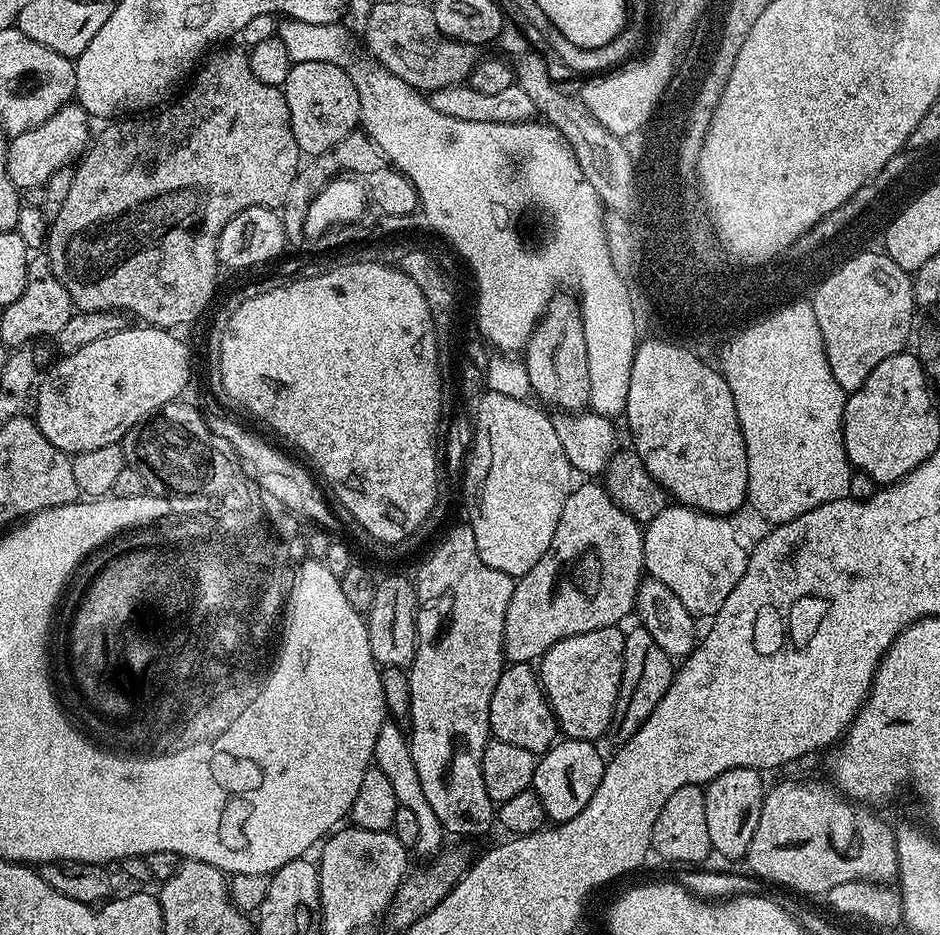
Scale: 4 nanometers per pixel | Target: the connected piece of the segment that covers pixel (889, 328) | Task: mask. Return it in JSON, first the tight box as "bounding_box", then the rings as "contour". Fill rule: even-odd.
{"bounding_box":[816,250,917,394],"contour":[[[880,250],[860,254],[859,260],[853,261],[821,288],[816,313],[824,329],[826,358],[845,394],[859,390],[866,378],[874,374],[878,362],[886,362],[886,358],[909,347],[912,315],[917,312],[912,276]]]}

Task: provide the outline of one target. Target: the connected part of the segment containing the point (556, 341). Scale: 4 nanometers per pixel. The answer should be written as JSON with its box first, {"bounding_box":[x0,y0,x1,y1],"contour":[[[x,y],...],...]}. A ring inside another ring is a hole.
{"bounding_box":[522,294,590,413],"contour":[[[563,294],[553,296],[544,309],[543,316],[536,321],[536,328],[528,339],[522,359],[529,372],[532,392],[536,396],[540,395],[545,400],[545,405],[553,404],[556,410],[563,410],[565,413],[579,413],[589,407],[590,370],[579,299],[572,297],[571,300]]]}

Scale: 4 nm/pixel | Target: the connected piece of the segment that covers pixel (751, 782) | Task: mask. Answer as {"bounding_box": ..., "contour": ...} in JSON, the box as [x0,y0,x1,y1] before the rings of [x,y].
{"bounding_box":[704,768,766,860],"contour":[[[735,768],[718,774],[718,778],[714,778],[704,788],[706,826],[710,829],[712,851],[717,857],[725,856],[728,860],[736,860],[739,856],[740,859],[747,857],[750,838],[754,838],[754,829],[758,827],[758,817],[762,814],[762,802],[766,791],[766,783],[764,784],[764,780],[760,776],[763,775],[759,768]]]}

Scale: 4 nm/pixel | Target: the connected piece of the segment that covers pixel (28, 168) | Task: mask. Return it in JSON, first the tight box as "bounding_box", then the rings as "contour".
{"bounding_box":[6,102,90,190],"contour":[[[69,102],[63,104],[50,118],[46,118],[42,126],[34,126],[22,134],[11,137],[6,154],[6,170],[10,182],[14,182],[14,186],[21,190],[43,189],[55,172],[69,167],[84,155],[90,144],[88,123],[88,113],[79,104]]]}

